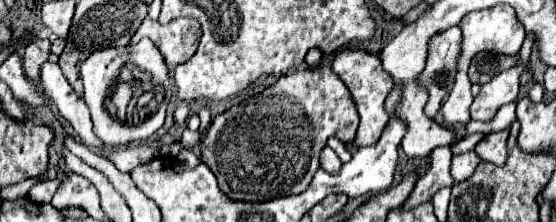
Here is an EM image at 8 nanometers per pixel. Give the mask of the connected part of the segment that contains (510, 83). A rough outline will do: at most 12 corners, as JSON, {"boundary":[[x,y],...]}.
{"boundary":[[526,35],[518,63],[482,85],[470,117],[490,121],[516,101],[534,35]]}

